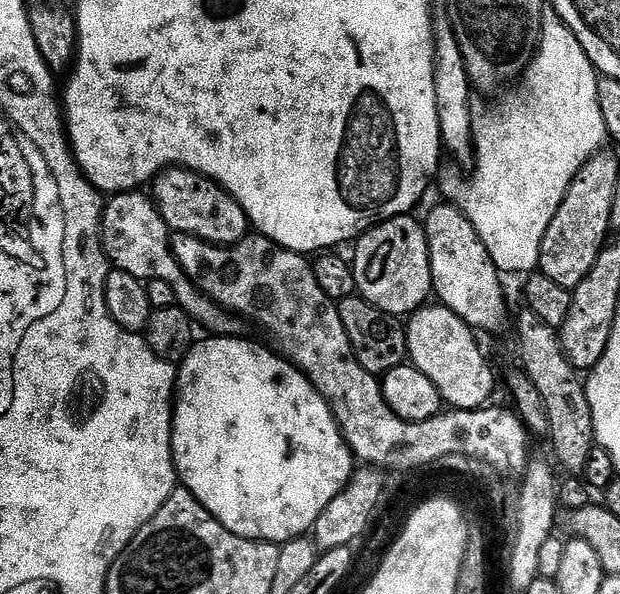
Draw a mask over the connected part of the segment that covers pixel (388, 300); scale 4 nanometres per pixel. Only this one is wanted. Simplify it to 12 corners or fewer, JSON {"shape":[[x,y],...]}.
{"shape":[[401,215],[351,246],[355,292],[385,315],[430,297],[421,222]]}

